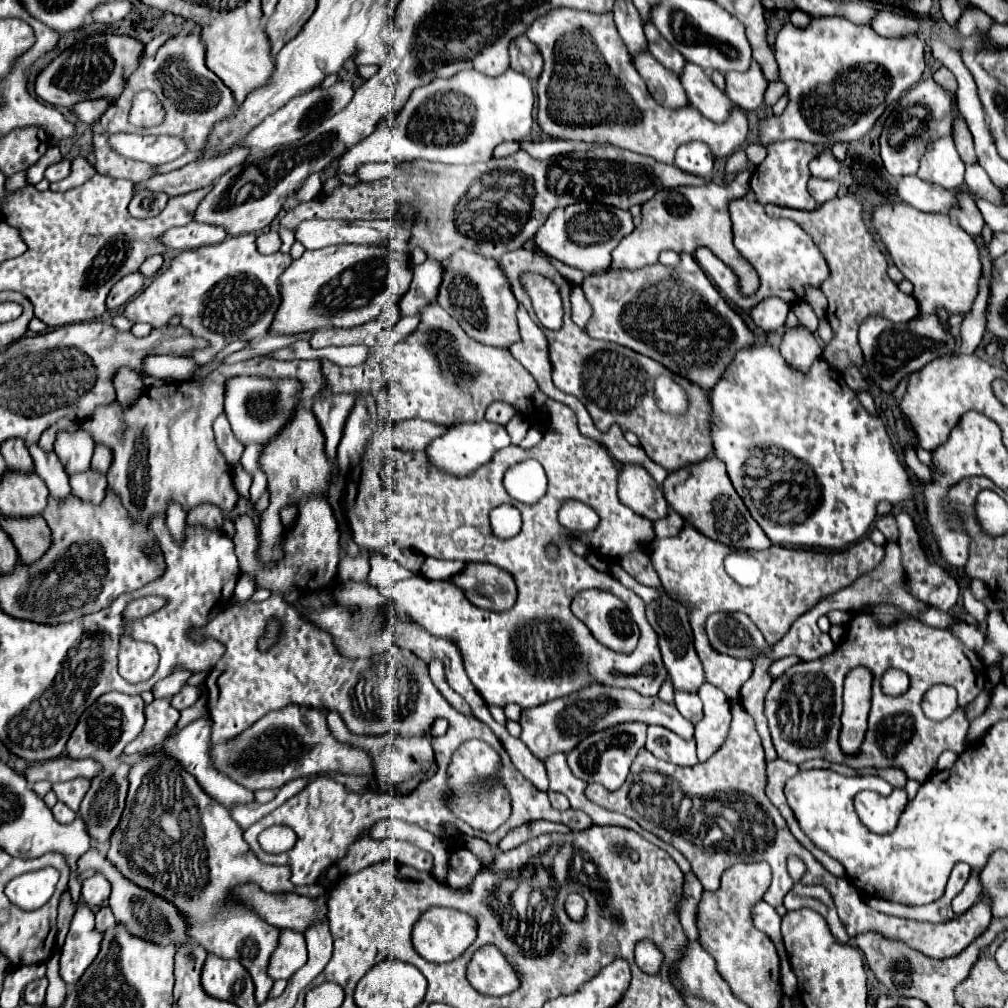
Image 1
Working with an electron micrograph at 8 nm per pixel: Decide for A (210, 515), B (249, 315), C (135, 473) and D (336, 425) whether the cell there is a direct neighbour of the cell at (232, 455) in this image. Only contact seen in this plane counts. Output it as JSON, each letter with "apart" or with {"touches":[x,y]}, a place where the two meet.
{"A":"apart","B":"apart","C":{"touches":[217,444]},"D":"apart"}

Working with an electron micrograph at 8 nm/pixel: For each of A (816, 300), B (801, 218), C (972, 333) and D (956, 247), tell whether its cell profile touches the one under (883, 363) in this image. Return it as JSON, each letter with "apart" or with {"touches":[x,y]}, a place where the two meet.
{"A":"apart","B":{"touches":[882,316]},"C":{"touches":[957,345]},"D":{"touches":[928,313]}}

